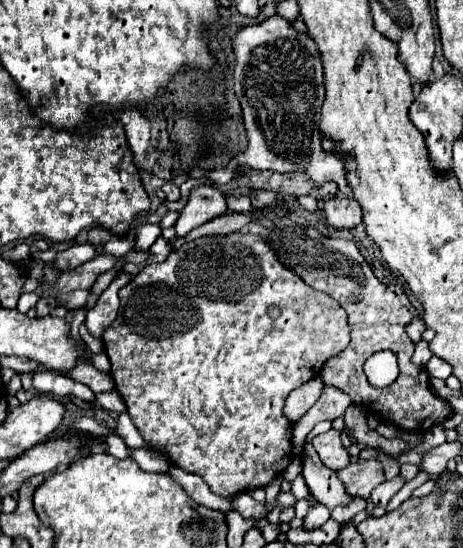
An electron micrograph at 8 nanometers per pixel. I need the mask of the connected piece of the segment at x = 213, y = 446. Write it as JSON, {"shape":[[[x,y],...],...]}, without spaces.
{"shape":[[[228,233],[228,235],[210,235],[200,237],[196,241],[184,243],[178,251],[172,251],[166,261],[162,263],[150,263],[146,265],[126,287],[120,289],[120,309],[114,323],[104,331],[102,335],[104,351],[112,363],[110,375],[116,383],[116,391],[122,395],[130,419],[140,431],[140,435],[146,441],[148,451],[158,451],[170,457],[168,461],[188,473],[200,475],[212,493],[220,497],[232,497],[236,493],[252,491],[258,487],[266,487],[272,479],[282,475],[286,467],[294,459],[294,447],[292,447],[292,423],[282,413],[282,407],[286,403],[286,397],[290,391],[298,389],[300,385],[308,383],[328,361],[330,357],[338,355],[348,343],[350,343],[350,327],[348,327],[348,315],[346,311],[330,299],[326,293],[318,293],[298,275],[282,267],[278,263],[278,257],[266,243],[252,233]]]}

